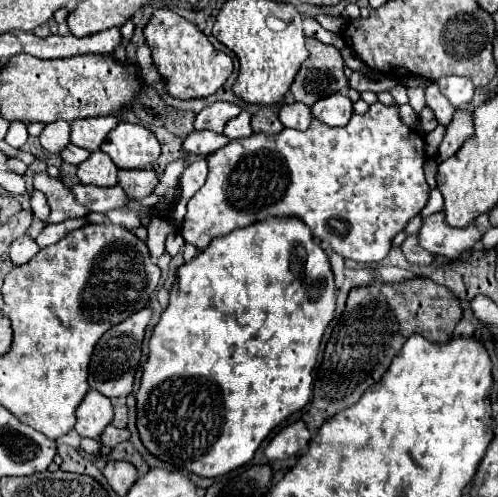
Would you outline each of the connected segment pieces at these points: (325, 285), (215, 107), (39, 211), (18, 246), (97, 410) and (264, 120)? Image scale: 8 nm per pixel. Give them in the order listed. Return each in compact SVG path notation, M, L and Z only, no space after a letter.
M297 217L291 219L265 219L255 225L249 225L245 229L235 229L229 235L215 237L205 251L201 251L193 261L183 263L177 269L177 279L169 291L169 305L161 313L159 323L153 327L151 337L149 337L149 357L147 363L143 365L143 375L141 375L141 385L137 391L137 429L141 435L143 445L147 451L173 465L175 469L195 473L199 477L219 477L225 475L247 461L255 455L259 449L261 441L271 433L273 427L277 427L283 419L287 419L291 413L303 409L309 399L311 399L311 385L313 385L313 367L319 355L321 347L321 337L327 325L333 319L335 311L335 283L333 283L333 273L329 267L329 259L325 251L313 241L313 235L309 227L299 221Z
M217 101L209 107L205 107L197 119L195 119L195 129L211 129L215 133L221 133L225 123L233 117L239 115L239 107L233 103L225 103L225 101Z
M35 191L33 197L31 197L31 209L33 209L33 215L37 219L41 219L43 223L47 223L47 217L49 217L49 205L47 205L47 199L41 191Z
M27 235L15 239L13 245L11 245L11 249L9 249L9 255L11 255L13 265L23 265L31 257L35 257L37 253L39 253L39 245L31 237L27 237Z
M87 391L85 399L81 401L81 405L75 411L77 423L75 423L75 431L81 437L91 437L91 439L99 439L103 429L111 423L113 419L113 405L109 401L109 397L97 393L97 391Z
M259 109L251 117L251 127L253 127L255 133L269 133L269 135L283 131L283 123L279 121L277 113L271 111L271 109Z

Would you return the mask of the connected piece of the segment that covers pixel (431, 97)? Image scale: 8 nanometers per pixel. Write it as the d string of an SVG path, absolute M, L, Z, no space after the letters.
M435 83L425 89L425 99L427 99L427 105L433 109L439 125L447 127L447 125L451 123L451 117L453 117L455 109L453 109L453 105L449 105L449 101L441 95L441 91L439 91L439 87L437 87Z

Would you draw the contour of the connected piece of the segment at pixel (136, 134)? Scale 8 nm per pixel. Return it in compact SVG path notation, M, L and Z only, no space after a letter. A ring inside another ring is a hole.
M119 123L113 131L109 131L101 151L111 155L119 169L147 169L161 153L155 135L135 123Z

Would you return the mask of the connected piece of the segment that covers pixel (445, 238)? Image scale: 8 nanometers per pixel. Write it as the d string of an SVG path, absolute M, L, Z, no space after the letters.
M435 213L423 221L419 231L419 245L433 255L443 255L449 259L459 259L473 251L481 241L481 231L475 221L469 227L449 227L445 223L445 213Z

